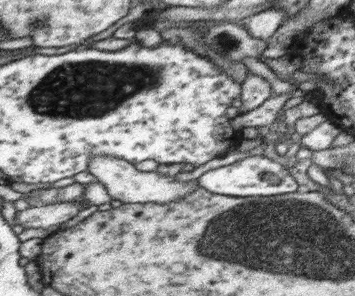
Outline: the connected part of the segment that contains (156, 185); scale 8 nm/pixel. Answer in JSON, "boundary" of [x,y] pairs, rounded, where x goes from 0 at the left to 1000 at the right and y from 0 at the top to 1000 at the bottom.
{"boundary":[[[265,527],[254,541],[245,578],[301,635],[301,655],[318,676],[332,676],[349,689],[417,689],[417,682],[479,689],[479,682],[513,676],[518,662],[541,655],[552,635],[563,632],[552,605],[515,618],[513,611],[493,611],[493,598],[448,591],[442,574],[434,581],[392,581],[377,554],[338,534],[321,534],[321,527]]]}

